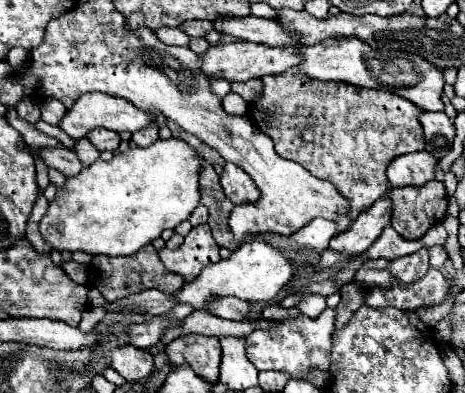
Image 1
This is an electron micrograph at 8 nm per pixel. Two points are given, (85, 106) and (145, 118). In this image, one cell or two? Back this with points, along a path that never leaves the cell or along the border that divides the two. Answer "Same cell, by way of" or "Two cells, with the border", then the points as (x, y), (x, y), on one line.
Same cell, by way of (95, 110)

